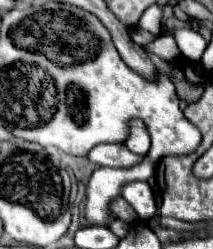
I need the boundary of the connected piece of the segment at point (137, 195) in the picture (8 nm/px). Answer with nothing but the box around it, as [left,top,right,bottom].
[123,182,157,219]

